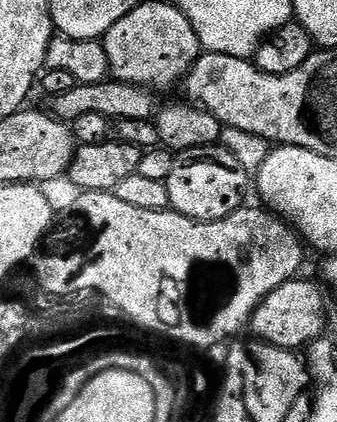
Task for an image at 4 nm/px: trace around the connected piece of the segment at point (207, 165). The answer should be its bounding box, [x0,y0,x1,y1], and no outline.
[167,145,250,223]

